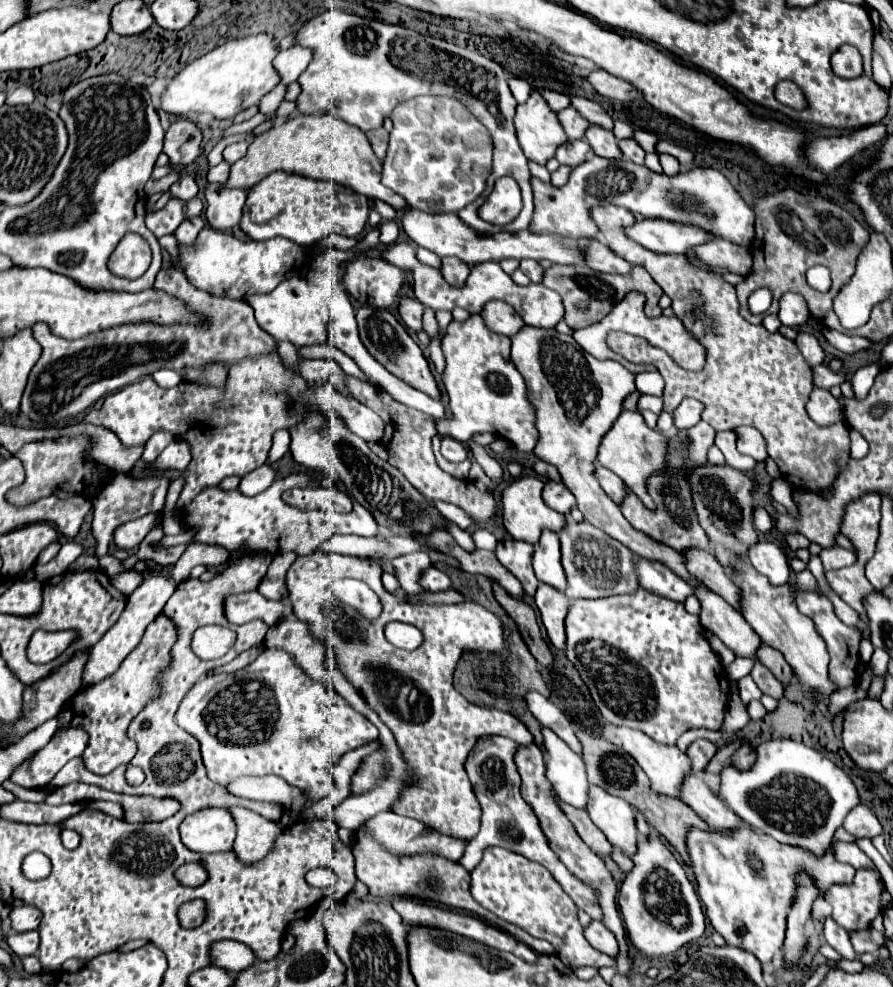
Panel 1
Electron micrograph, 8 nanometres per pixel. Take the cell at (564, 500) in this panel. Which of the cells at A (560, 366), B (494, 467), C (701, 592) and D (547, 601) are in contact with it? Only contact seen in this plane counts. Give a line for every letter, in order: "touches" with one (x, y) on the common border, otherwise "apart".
A: touches (570, 491)
B: apart
C: apart
D: apart

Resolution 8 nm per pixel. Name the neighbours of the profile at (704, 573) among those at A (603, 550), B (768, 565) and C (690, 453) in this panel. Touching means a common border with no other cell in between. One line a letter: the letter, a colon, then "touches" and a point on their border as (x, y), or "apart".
A: apart
B: apart
C: touches (696, 549)

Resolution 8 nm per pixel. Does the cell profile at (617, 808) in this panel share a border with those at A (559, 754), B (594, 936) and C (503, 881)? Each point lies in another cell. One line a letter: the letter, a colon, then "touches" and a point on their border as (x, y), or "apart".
A: touches (587, 795)
B: apart
C: apart

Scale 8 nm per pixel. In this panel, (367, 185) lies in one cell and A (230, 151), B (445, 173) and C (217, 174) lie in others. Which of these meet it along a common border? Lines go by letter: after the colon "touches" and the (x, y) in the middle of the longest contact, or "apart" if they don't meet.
A: touches (243, 156)
B: touches (390, 187)
C: touches (229, 174)

